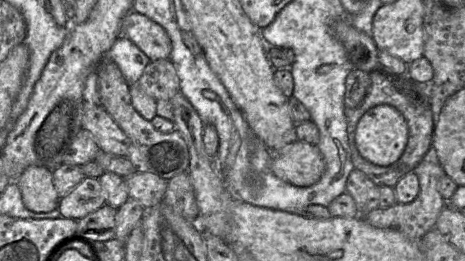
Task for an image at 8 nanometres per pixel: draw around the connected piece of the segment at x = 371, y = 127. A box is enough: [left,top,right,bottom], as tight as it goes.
[355,104,408,167]

